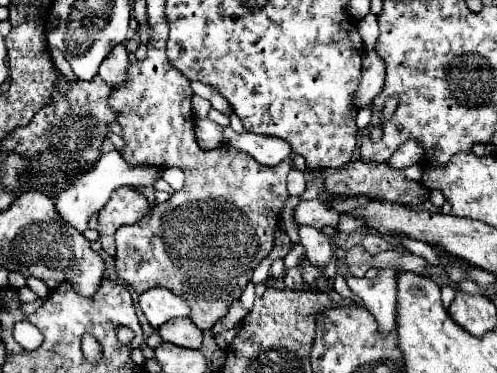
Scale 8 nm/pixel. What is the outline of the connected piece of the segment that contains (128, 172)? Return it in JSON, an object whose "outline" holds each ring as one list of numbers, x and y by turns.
{"outline":[[116,150,104,154,90,172,82,174,74,186,60,192,56,200,56,210,62,220,66,220,70,226,74,226,78,232,84,232,88,228,88,220,94,212,98,212,110,198,110,192,114,192,120,186,150,186,160,176,160,170,154,166,130,166]]}

